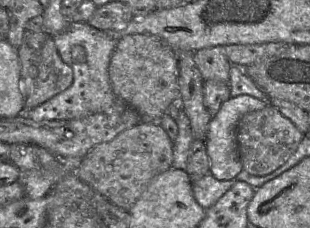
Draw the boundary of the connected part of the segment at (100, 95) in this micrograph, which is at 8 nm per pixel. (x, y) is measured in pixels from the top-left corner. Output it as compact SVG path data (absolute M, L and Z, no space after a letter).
M71 22L61 33L52 36L61 60L73 72L72 84L43 104L24 110L26 117L34 121L82 119L107 110L115 101L109 65L117 40L110 32L92 27L87 22Z

